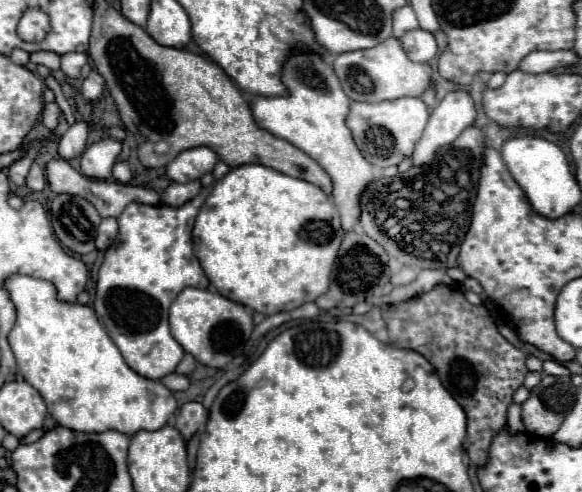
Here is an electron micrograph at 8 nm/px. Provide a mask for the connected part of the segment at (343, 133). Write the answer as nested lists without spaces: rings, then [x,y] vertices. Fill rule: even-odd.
[[[295,53],[283,67],[283,83],[289,87],[287,97],[255,97],[251,107],[257,123],[273,135],[291,141],[295,147],[315,159],[331,177],[333,193],[331,199],[339,209],[343,229],[353,231],[361,219],[361,191],[373,179],[377,179],[373,165],[361,155],[353,143],[345,119],[349,113],[349,97],[343,93],[341,83],[331,67],[329,59],[313,53]]]

